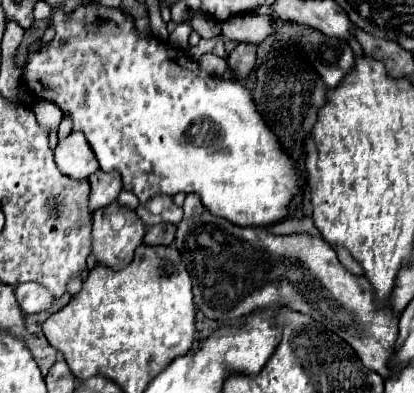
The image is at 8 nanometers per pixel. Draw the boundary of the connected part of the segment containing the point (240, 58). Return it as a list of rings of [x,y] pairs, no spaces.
[[[239,42],[231,54],[229,54],[229,68],[237,72],[239,80],[247,78],[249,72],[253,70],[255,66],[255,50],[257,46],[255,44],[247,44],[247,42]]]

